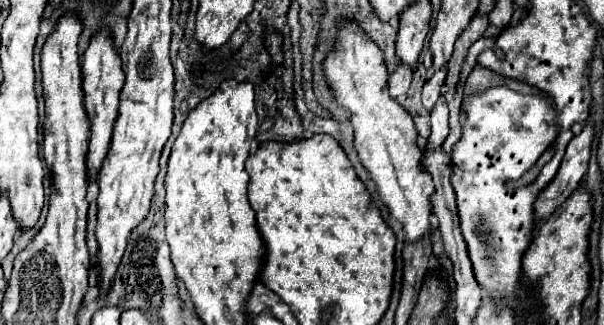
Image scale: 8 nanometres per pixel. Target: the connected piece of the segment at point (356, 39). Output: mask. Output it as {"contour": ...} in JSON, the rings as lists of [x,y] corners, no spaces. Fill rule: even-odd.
{"contour":[[[347,23],[339,35],[339,43],[323,65],[325,77],[337,101],[351,111],[355,147],[361,163],[377,183],[379,197],[389,207],[391,215],[403,225],[407,241],[419,241],[431,231],[429,197],[433,193],[433,181],[421,167],[423,151],[417,145],[417,129],[411,115],[387,93],[387,67],[379,47],[373,45],[357,23]]]}

